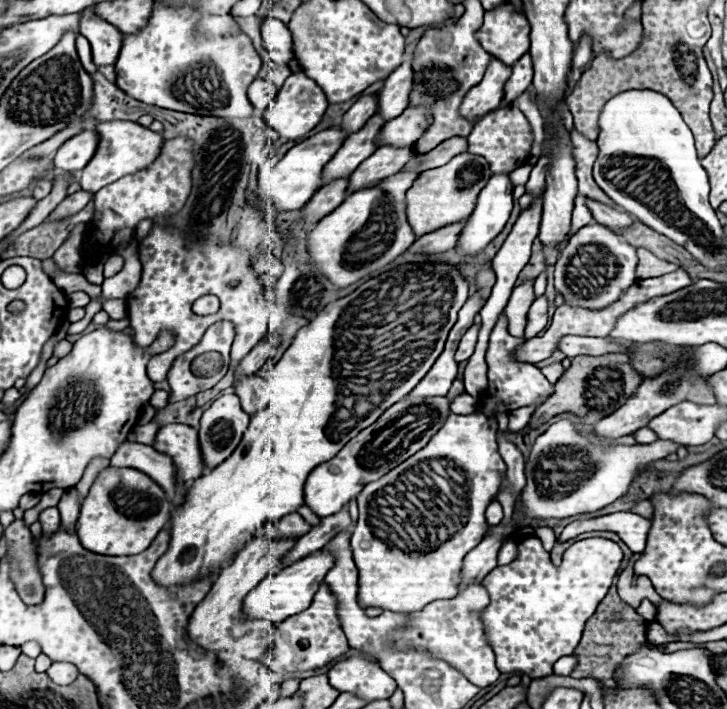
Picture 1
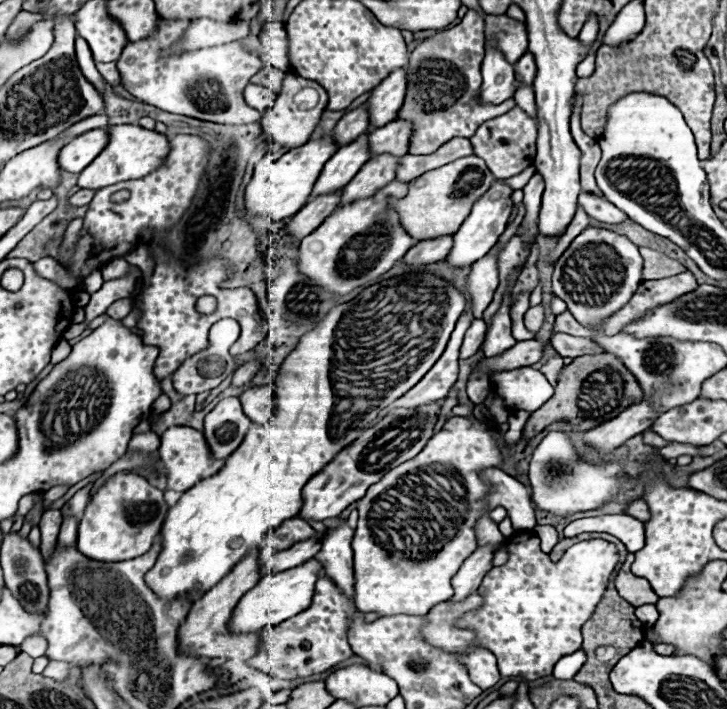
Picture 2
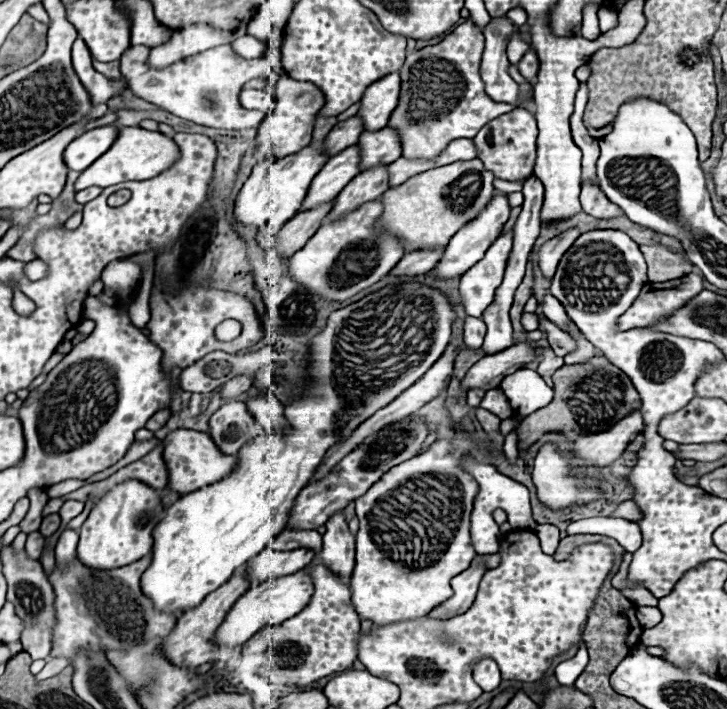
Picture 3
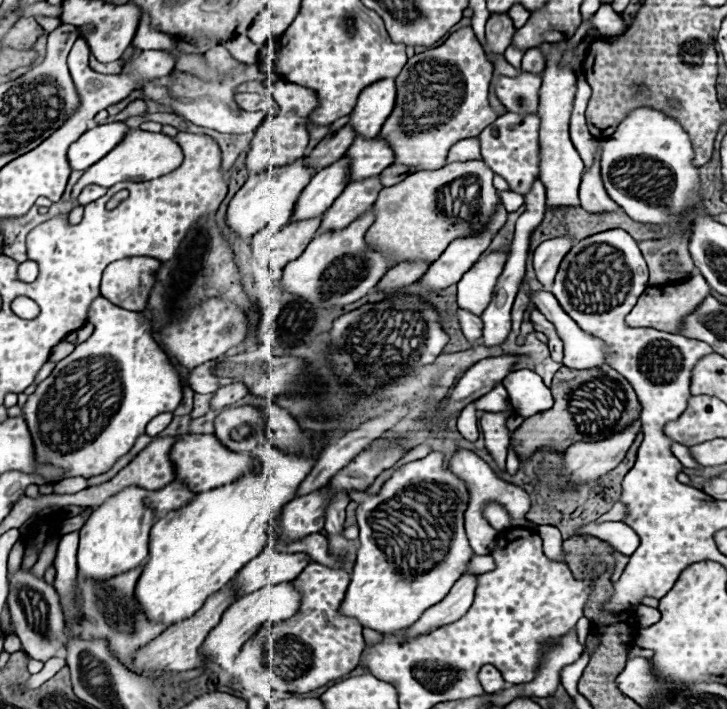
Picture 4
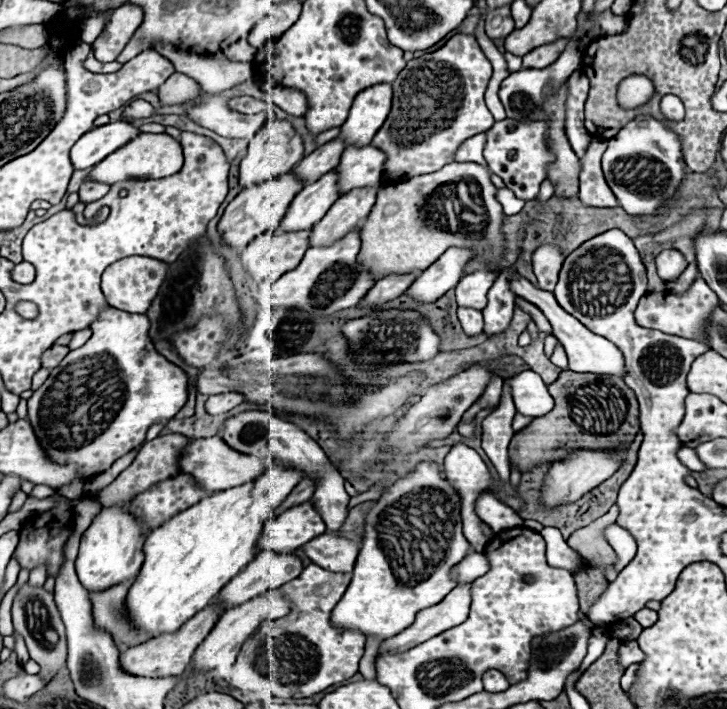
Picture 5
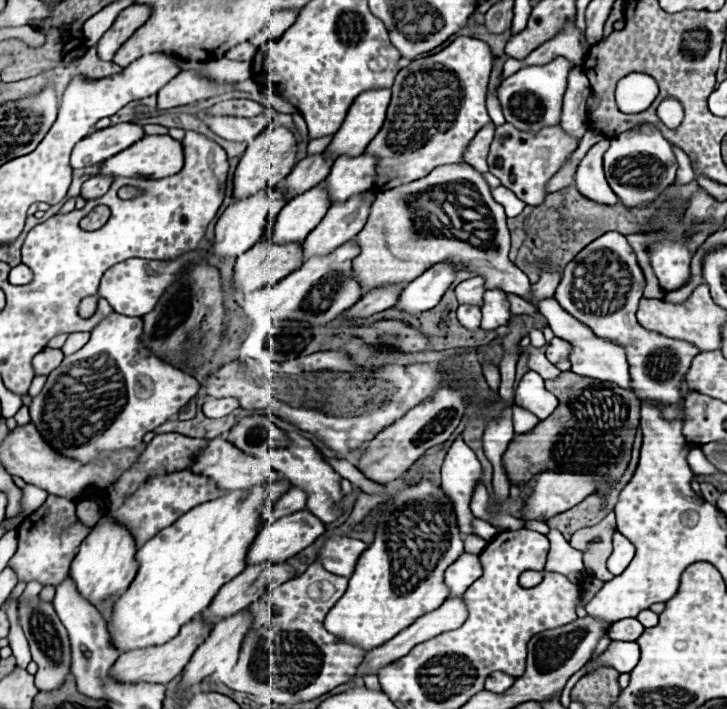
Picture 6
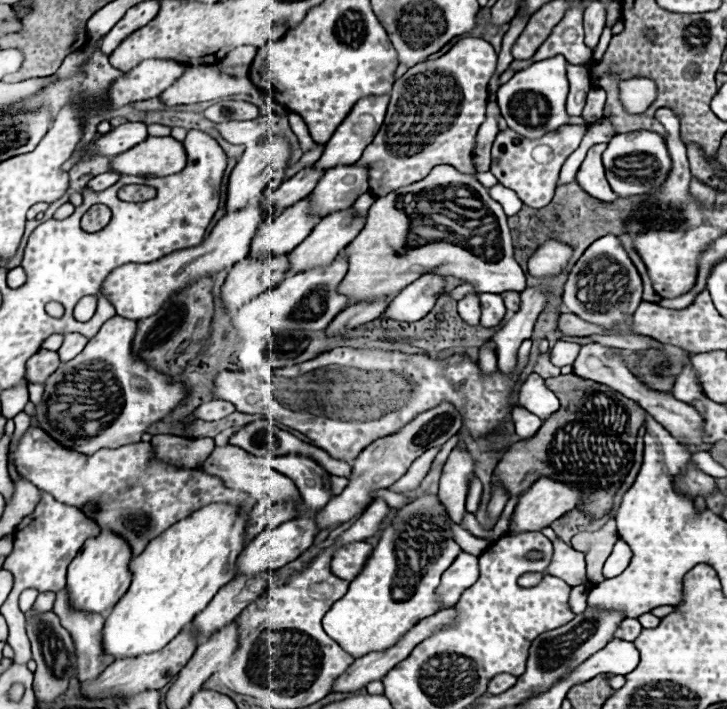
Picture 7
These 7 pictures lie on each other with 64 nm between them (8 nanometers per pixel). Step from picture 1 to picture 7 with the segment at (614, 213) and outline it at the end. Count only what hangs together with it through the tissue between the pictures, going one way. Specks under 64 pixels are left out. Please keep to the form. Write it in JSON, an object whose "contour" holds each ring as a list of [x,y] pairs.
{"contour":[[[600,143],[588,150],[588,156],[584,158],[576,174],[576,182],[582,184],[582,190],[586,190],[586,194],[590,194],[592,198],[600,198],[600,202],[614,202],[618,196],[608,186],[602,168],[602,152],[606,148],[607,143]]]}

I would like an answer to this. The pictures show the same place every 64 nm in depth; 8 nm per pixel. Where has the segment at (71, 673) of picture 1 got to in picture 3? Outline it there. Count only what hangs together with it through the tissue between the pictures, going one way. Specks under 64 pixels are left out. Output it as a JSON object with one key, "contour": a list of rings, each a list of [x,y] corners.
{"contour":[[[48,658],[46,666],[42,668],[42,672],[40,672],[40,674],[36,674],[36,678],[44,680],[44,678],[58,676],[58,674],[68,666],[68,664],[70,664],[70,662],[68,662],[68,660],[64,660],[64,658]]]}

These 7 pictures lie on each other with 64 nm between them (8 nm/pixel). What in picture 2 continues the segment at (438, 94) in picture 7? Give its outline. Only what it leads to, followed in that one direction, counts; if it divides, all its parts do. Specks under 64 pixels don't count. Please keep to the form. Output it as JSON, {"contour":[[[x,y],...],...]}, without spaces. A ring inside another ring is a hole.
{"contour":[[[468,10],[462,22],[448,32],[436,32],[430,38],[422,40],[406,66],[408,74],[408,90],[404,106],[398,114],[400,120],[414,122],[414,134],[410,140],[408,154],[432,154],[442,144],[456,136],[470,138],[476,128],[516,106],[513,98],[499,105],[484,104],[478,106],[474,100],[482,74],[480,66],[484,60],[484,18],[476,10]],[[472,14],[472,16],[470,16]]]}

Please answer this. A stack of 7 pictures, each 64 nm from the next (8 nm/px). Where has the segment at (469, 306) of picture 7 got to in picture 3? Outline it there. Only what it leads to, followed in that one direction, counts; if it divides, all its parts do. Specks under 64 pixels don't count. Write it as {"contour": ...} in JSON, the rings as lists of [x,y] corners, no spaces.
{"contour":[[[466,316],[466,320],[464,320],[466,350],[478,350],[482,346],[482,342],[484,342],[484,334],[486,334],[486,324],[482,322],[482,318]]]}

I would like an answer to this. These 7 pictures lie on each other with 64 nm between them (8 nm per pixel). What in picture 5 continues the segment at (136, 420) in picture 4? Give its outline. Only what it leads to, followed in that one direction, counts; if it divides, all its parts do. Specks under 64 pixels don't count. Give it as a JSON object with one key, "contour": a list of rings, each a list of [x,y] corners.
{"contour":[[[108,306],[90,324],[92,338],[72,350],[48,376],[48,380],[28,398],[28,420],[46,456],[56,464],[76,464],[80,474],[92,476],[108,470],[114,460],[140,446],[146,430],[164,418],[174,418],[188,400],[192,380],[168,362],[150,342],[150,322],[146,314],[126,314]]]}

